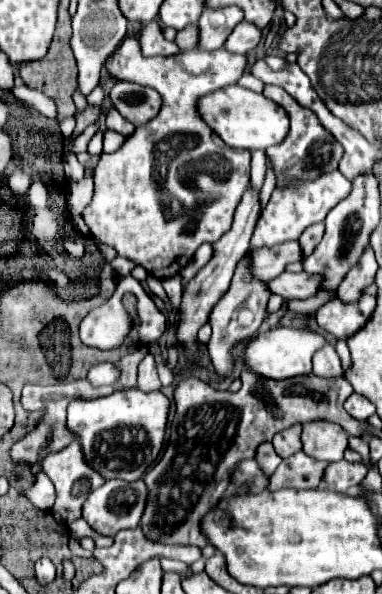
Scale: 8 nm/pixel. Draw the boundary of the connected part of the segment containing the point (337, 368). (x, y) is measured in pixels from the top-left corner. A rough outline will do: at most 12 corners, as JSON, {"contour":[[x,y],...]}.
{"contour":[[332,344],[320,348],[314,358],[314,374],[340,376],[340,358]]}

